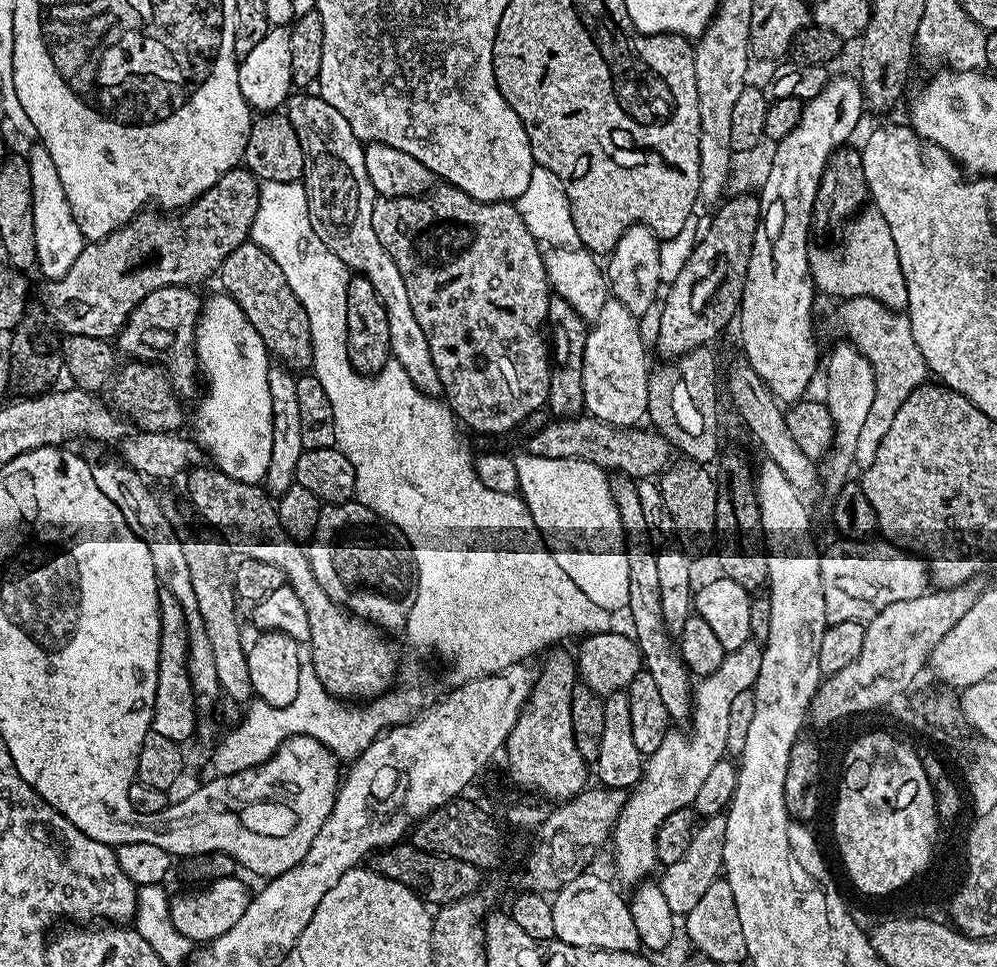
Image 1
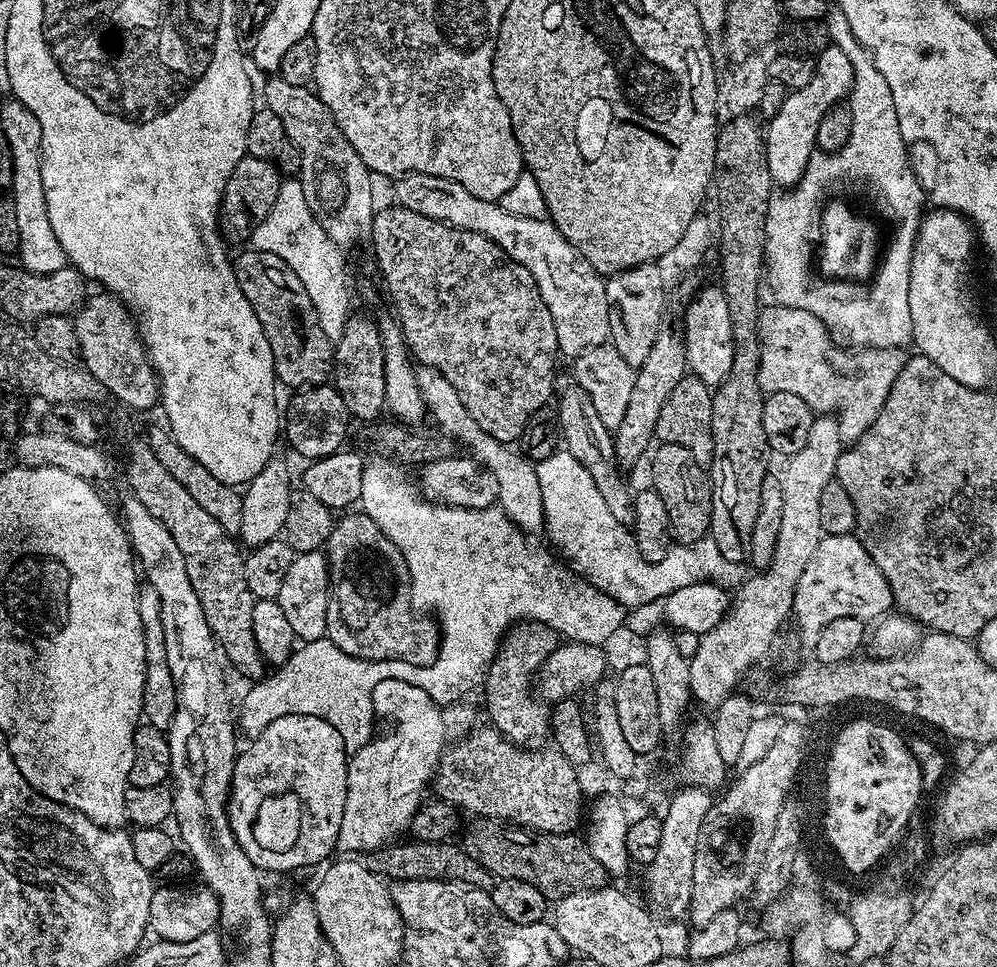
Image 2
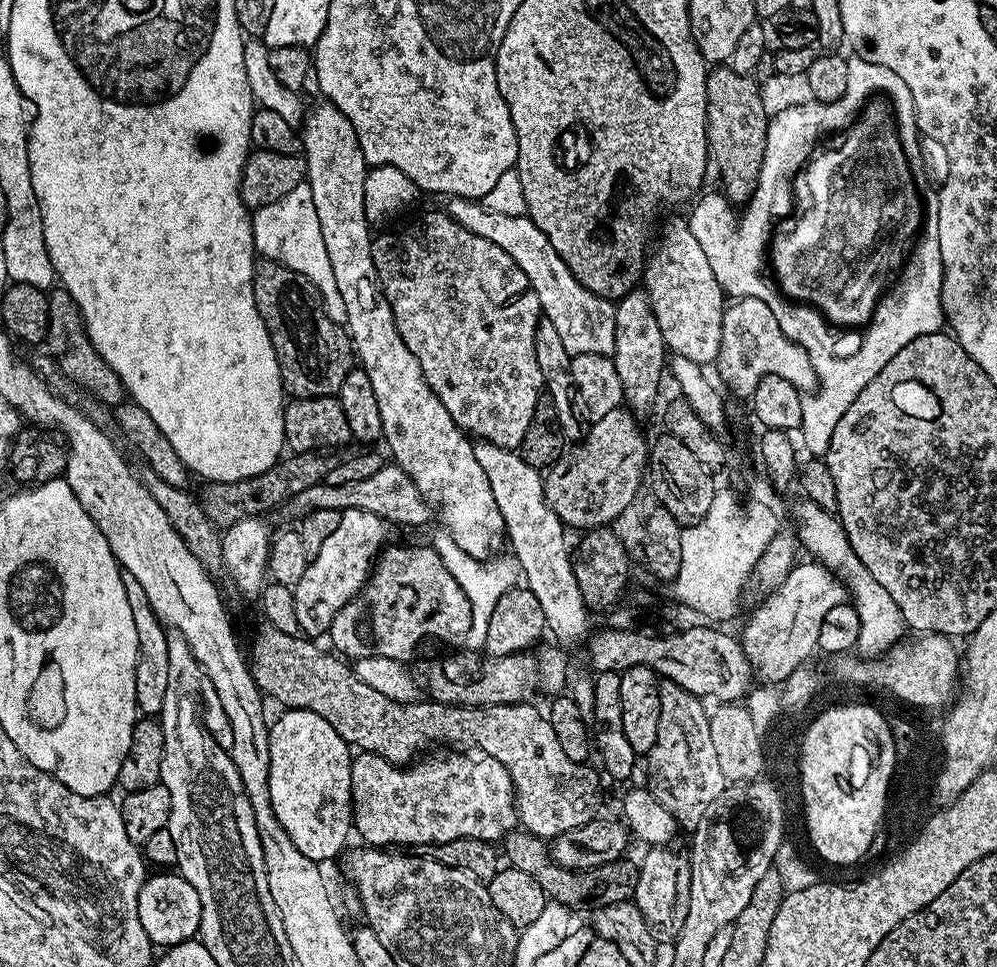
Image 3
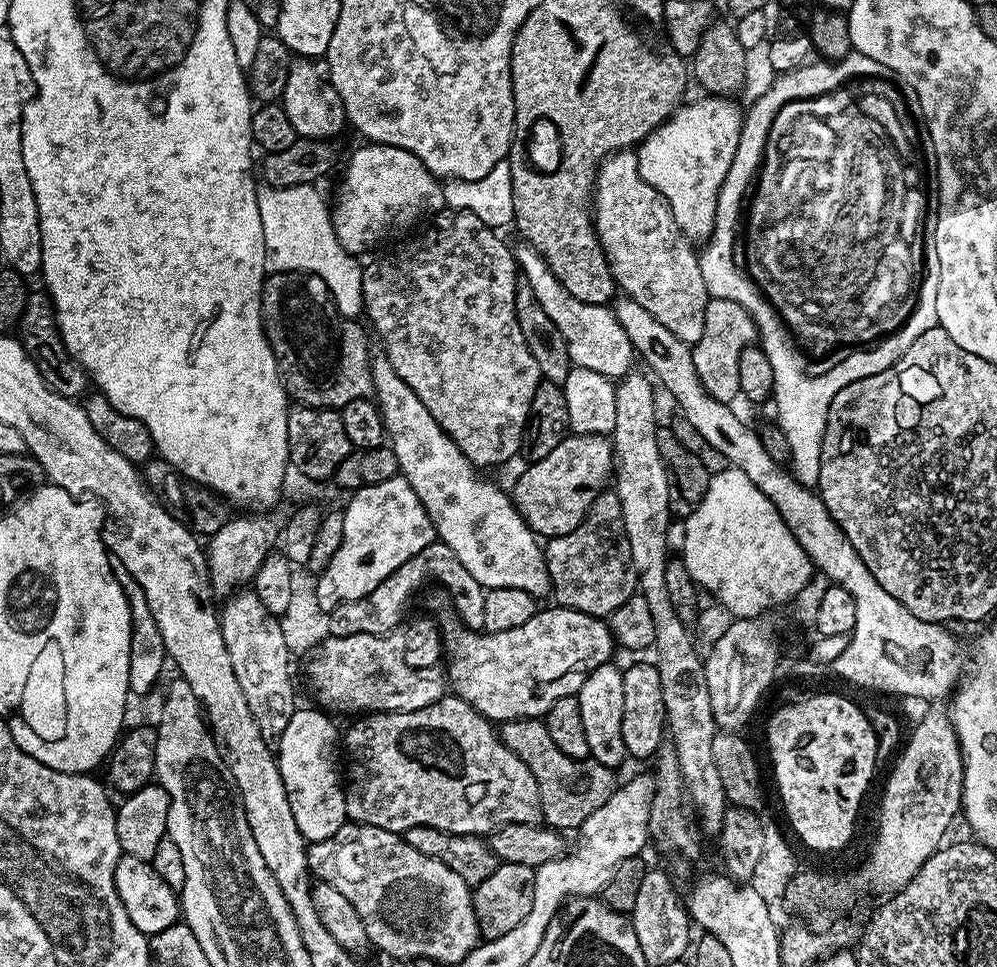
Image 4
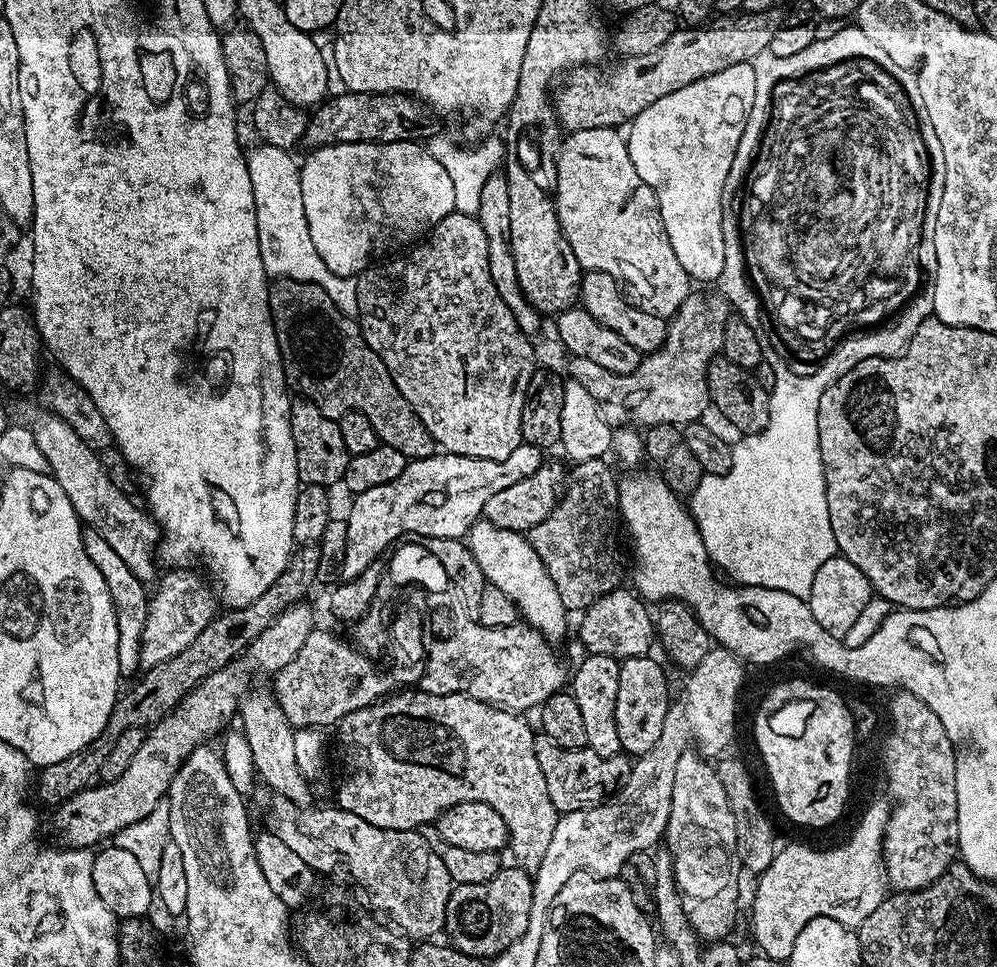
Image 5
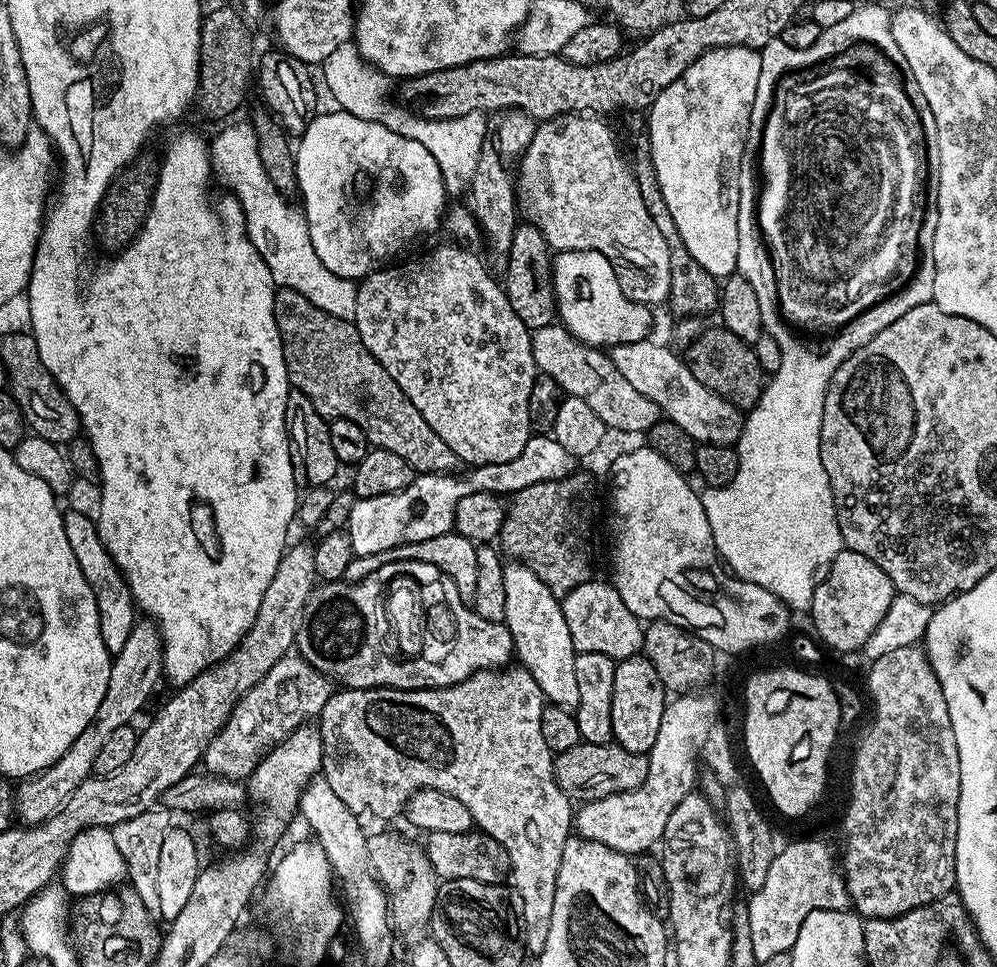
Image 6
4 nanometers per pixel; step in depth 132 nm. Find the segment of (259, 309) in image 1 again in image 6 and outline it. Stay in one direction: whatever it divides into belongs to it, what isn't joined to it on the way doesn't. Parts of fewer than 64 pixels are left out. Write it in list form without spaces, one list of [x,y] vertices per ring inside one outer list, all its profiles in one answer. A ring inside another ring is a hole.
[[[289,288],[273,291],[272,309],[282,338],[289,385],[314,402],[314,410],[318,410],[323,420],[349,420],[362,426],[371,447],[385,448],[406,458],[413,473],[452,474],[457,471],[454,450],[430,430],[414,402],[402,394],[398,382],[394,382],[374,354],[366,350],[353,321],[326,314],[326,310],[314,306],[314,302],[298,294],[298,290]]]

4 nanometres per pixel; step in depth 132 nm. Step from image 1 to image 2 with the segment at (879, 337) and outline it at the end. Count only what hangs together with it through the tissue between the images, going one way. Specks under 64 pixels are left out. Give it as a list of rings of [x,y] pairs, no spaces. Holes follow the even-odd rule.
[[[791,306],[761,307],[760,310],[760,389],[798,394],[816,414],[832,414],[840,407],[841,433],[861,436],[874,422],[898,378],[906,359],[899,348],[861,347],[832,357],[834,337],[810,310]]]

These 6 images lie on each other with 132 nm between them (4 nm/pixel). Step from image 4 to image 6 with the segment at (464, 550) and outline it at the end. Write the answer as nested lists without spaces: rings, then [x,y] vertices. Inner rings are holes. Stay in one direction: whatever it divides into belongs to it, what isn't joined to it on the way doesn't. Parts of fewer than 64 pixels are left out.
[[[508,562],[504,565],[506,582],[506,614],[502,623],[512,635],[514,656],[538,682],[545,701],[560,708],[574,710],[578,706],[578,678],[574,678],[576,647],[566,626],[563,603],[524,564]]]

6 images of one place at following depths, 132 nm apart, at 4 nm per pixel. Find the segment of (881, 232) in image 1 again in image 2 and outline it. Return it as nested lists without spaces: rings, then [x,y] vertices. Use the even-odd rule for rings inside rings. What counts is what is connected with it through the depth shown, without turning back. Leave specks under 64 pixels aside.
[[[839,6],[829,7],[826,21],[829,28],[830,40],[840,48],[846,50],[846,58],[850,58],[850,66],[854,66],[854,78],[852,79],[852,90],[850,93],[850,107],[852,109],[852,129],[850,130],[850,138],[846,138],[846,146],[842,146],[837,152],[822,152],[819,150],[813,152],[810,162],[806,166],[806,170],[802,174],[802,178],[799,182],[791,185],[790,190],[781,191],[784,192],[781,196],[780,193],[773,195],[772,200],[768,204],[768,221],[766,222],[766,234],[764,235],[764,267],[766,269],[766,284],[767,287],[768,284],[772,287],[773,294],[780,299],[777,301],[787,302],[794,308],[810,310],[810,314],[814,314],[819,318],[822,323],[826,325],[829,332],[832,333],[833,337],[836,337],[837,339],[848,338],[849,342],[852,343],[849,345],[867,346],[870,348],[903,349],[905,347],[904,344],[911,345],[913,343],[912,319],[910,318],[910,266],[912,265],[912,251],[916,245],[916,236],[920,232],[920,222],[926,212],[926,207],[924,208],[924,200],[926,204],[926,192],[925,189],[924,192],[920,189],[920,184],[916,181],[916,176],[912,173],[911,166],[908,165],[907,146],[909,147],[909,145],[906,143],[905,133],[898,126],[898,114],[894,110],[894,94],[890,94],[890,86],[886,86],[886,78],[882,78],[882,74],[878,74],[878,70],[874,66],[871,56],[869,56],[866,49],[858,42],[858,38],[854,38],[854,30],[850,30],[850,22],[846,22],[846,14],[842,14],[842,10]],[[842,176],[850,176],[850,178],[852,178],[852,176],[854,176],[854,178],[868,178],[868,180],[880,190],[880,194],[882,194],[882,196],[886,198],[886,202],[888,202],[888,208],[894,212],[894,216],[896,216],[896,218],[900,220],[900,224],[904,226],[904,228],[900,230],[900,234],[898,234],[898,242],[894,244],[890,256],[888,256],[888,258],[882,258],[882,260],[878,260],[878,262],[874,262],[874,264],[882,264],[882,266],[880,266],[880,276],[878,276],[876,282],[874,282],[874,290],[872,290],[872,294],[870,294],[868,298],[864,298],[864,300],[860,298],[860,290],[858,290],[858,288],[852,288],[852,286],[846,286],[846,284],[822,284],[822,282],[814,282],[814,280],[810,278],[810,274],[808,274],[808,268],[806,268],[806,264],[808,264],[808,244],[810,244],[810,240],[814,238],[814,234],[816,234],[816,230],[818,230],[818,204],[822,202],[824,190],[826,190],[836,178],[842,178]]]

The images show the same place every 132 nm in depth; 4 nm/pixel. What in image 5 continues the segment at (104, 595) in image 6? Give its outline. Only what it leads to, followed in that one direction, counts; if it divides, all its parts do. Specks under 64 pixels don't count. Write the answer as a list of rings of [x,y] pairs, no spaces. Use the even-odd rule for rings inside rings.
[[[85,527],[82,535],[86,558],[90,558],[90,562],[94,562],[94,566],[98,566],[98,574],[102,574],[102,578],[106,578],[106,590],[110,590],[110,602],[114,606],[114,618],[118,622],[118,666],[121,677],[128,678],[132,675],[135,677],[141,671],[142,630],[146,627],[149,589],[144,589],[147,588],[145,581],[137,578],[130,570],[130,566],[126,566],[126,562],[122,562],[122,557],[110,547],[110,542],[106,542],[106,538],[102,538],[100,532]]]

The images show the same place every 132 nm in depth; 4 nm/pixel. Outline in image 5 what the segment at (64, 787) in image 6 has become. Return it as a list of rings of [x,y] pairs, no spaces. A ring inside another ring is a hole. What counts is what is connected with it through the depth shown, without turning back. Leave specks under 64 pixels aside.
[[[180,566],[175,570],[168,570],[165,576],[163,573],[155,585],[156,592],[154,588],[151,593],[146,614],[146,627],[142,630],[141,669],[154,667],[182,653],[182,650],[190,646],[217,615],[217,597],[214,592],[212,597],[207,582],[198,573],[187,572],[188,570],[187,567]]]

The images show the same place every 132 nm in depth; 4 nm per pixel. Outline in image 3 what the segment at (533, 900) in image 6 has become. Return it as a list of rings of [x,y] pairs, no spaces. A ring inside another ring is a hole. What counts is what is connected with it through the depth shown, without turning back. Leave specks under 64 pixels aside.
[[[360,752],[359,754],[353,755],[352,822],[355,835],[360,835],[364,839],[363,843],[368,846],[404,846],[400,844],[429,844],[429,846],[435,846],[461,840],[462,838],[474,838],[475,840],[486,840],[489,842],[499,841],[501,838],[507,836],[509,832],[513,831],[518,824],[516,819],[516,802],[512,790],[512,779],[506,770],[506,766],[502,766],[502,762],[491,758],[479,759],[471,760],[468,756],[459,756],[458,753],[452,752],[448,756],[448,764],[420,764],[421,762],[416,762],[411,766],[401,766],[399,764],[392,764],[386,758],[382,758],[373,752]]]

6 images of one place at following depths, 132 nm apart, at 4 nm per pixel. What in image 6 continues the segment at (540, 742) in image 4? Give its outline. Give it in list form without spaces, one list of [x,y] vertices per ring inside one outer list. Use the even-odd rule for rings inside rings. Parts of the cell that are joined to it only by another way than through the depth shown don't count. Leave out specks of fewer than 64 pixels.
[[[581,742],[555,757],[556,784],[573,802],[601,800],[610,794],[629,792],[646,782],[648,758],[645,753],[631,752],[615,742],[585,744]]]

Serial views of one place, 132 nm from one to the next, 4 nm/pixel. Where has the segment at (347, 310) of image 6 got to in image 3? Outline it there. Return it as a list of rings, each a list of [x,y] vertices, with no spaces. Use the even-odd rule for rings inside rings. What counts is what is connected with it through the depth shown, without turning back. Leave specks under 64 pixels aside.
[[[308,183],[294,186],[294,190],[286,194],[286,198],[278,202],[270,202],[270,206],[255,209],[251,217],[257,253],[265,260],[277,260],[282,266],[301,272],[320,291],[328,317],[343,322],[346,318],[346,306],[342,302],[342,294],[338,294],[338,285],[334,283],[334,269],[330,266],[330,254],[326,254],[326,242],[322,242],[322,226],[318,226],[318,213],[314,211],[314,194],[310,194]]]

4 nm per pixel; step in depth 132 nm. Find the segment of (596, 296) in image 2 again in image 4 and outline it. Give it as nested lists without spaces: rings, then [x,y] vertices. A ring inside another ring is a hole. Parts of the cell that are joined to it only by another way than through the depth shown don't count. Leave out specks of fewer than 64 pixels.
[[[523,242],[517,243],[514,248],[514,255],[523,279],[527,280],[530,290],[534,290],[534,298],[542,305],[542,310],[554,321],[554,326],[566,338],[566,350],[570,354],[573,365],[586,370],[598,370],[598,374],[609,378],[625,376],[633,369],[634,349],[626,330],[616,321],[615,311],[603,304],[587,304],[578,302],[574,294],[570,294],[554,278],[550,266],[544,261],[544,257],[538,255]]]

